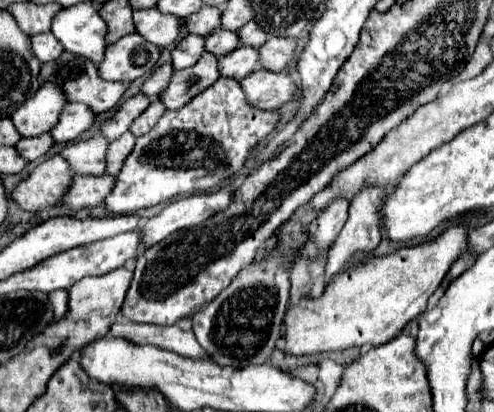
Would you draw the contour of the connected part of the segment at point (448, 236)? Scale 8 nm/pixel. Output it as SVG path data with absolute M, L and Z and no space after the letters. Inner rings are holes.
M453 226L431 242L401 248L389 256L367 258L361 266L333 278L321 298L299 300L299 304L285 314L285 352L317 354L351 346L379 346L393 340L409 320L425 310L429 296L441 284L443 276L457 260L457 254L461 254L465 232L463 226Z

